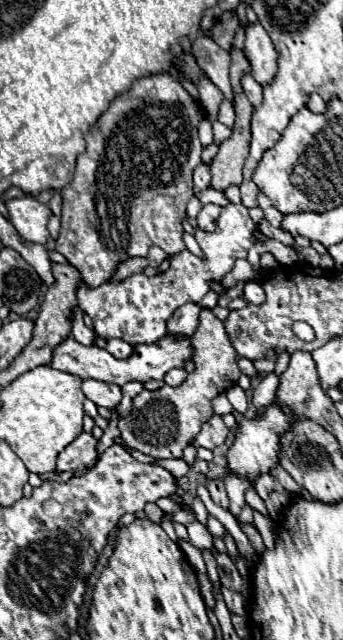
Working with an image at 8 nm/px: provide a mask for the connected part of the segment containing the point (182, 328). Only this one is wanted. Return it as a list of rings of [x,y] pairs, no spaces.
[[[195,302],[183,304],[167,322],[167,336],[171,336],[171,332],[175,332],[175,336],[193,336],[199,322],[199,310],[201,306]]]

